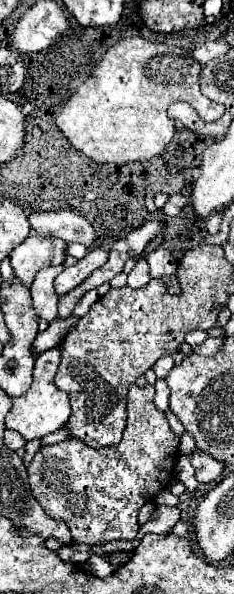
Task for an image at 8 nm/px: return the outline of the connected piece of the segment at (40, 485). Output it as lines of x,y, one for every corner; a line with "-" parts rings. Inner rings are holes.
137,384
129,386
127,426
117,446
89,448
87,444
83,444
83,440
71,438
71,440
53,444
53,446
43,446
31,460
27,474
29,474
29,486
33,492
33,498
41,504
47,516
55,520
63,520
69,526
73,542
99,546
99,544
113,542
113,540
133,540
139,532
139,524
137,524
139,508
145,502
151,502
175,478
173,470
175,470
175,462
179,456
181,438
173,434
173,430
167,424
165,414
155,406
153,396
155,396
155,388
151,384
143,388

